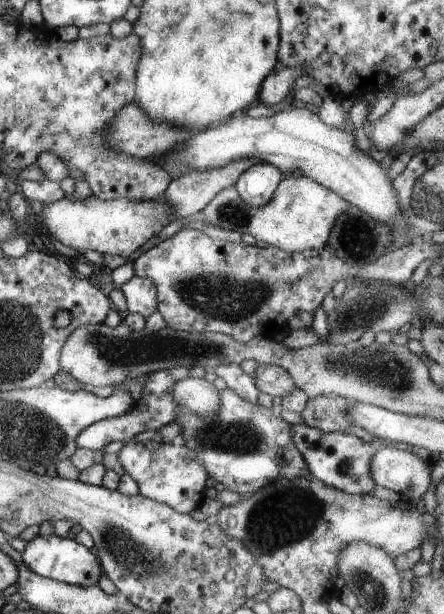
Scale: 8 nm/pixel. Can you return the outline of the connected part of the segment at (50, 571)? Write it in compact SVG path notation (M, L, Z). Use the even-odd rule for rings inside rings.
M53 533L51 535L38 535L25 544L21 552L23 564L31 572L54 581L81 587L95 586L97 580L103 576L101 565L97 555L91 552L86 546L76 542L73 537L61 537Z

